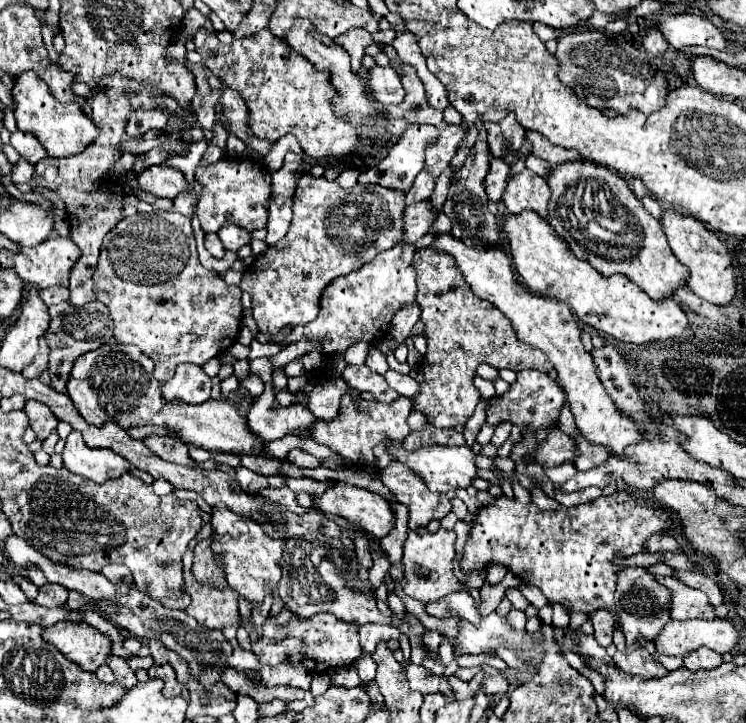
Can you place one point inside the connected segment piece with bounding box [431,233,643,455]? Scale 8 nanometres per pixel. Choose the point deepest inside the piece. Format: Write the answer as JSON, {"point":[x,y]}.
{"point":[544,323]}

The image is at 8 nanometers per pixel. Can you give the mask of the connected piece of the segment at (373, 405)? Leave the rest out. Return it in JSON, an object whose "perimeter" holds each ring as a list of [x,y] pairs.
{"perimeter":[[[345,393],[341,397],[341,413],[337,415],[337,419],[333,419],[329,423],[317,419],[317,423],[311,429],[311,439],[327,445],[331,451],[339,453],[341,457],[345,457],[351,463],[367,467],[373,463],[373,447],[375,445],[379,445],[385,439],[403,441],[409,435],[409,431],[411,431],[407,427],[409,413],[411,413],[411,399],[407,399],[407,397],[401,397],[399,401],[393,401],[391,405],[381,405],[375,399],[373,401],[361,399],[359,405],[353,405],[351,395]]]}

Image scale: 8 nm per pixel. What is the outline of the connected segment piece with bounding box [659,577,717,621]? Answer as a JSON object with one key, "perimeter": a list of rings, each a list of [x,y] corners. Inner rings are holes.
{"perimeter":[[[675,577],[659,579],[665,587],[671,589],[671,617],[673,619],[717,619],[715,607],[709,603],[703,591],[687,587]]]}

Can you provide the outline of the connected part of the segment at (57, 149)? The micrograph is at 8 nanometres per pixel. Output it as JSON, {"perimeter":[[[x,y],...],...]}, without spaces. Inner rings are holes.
{"perimeter":[[[25,71],[23,75],[15,77],[11,95],[13,95],[13,113],[17,119],[17,129],[35,135],[45,147],[47,155],[67,157],[83,151],[83,147],[93,143],[97,129],[93,127],[91,119],[81,111],[81,107],[77,103],[59,103],[51,95],[47,83],[43,83],[33,71]]]}

